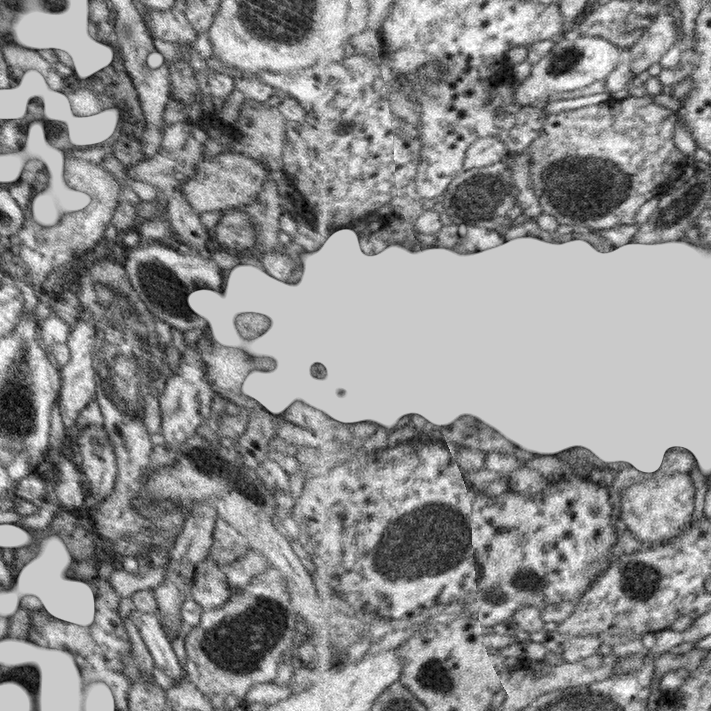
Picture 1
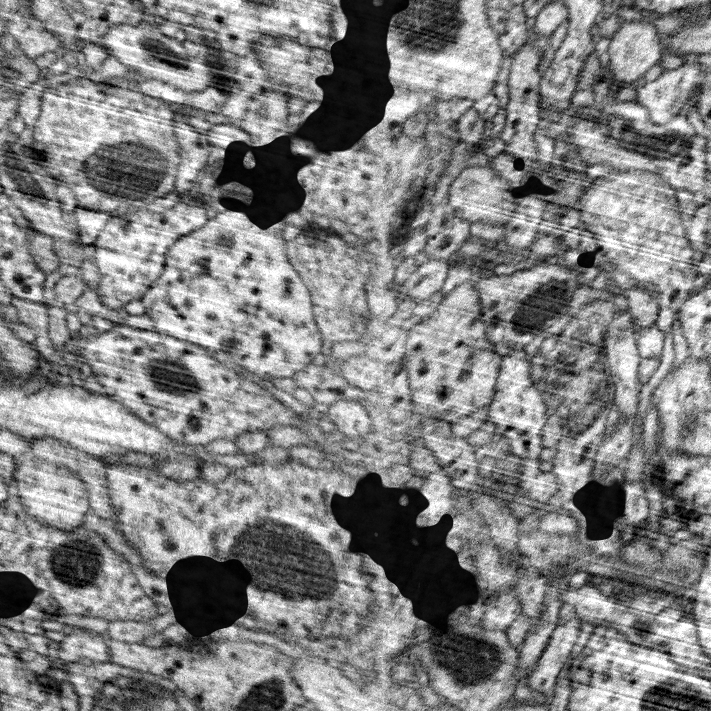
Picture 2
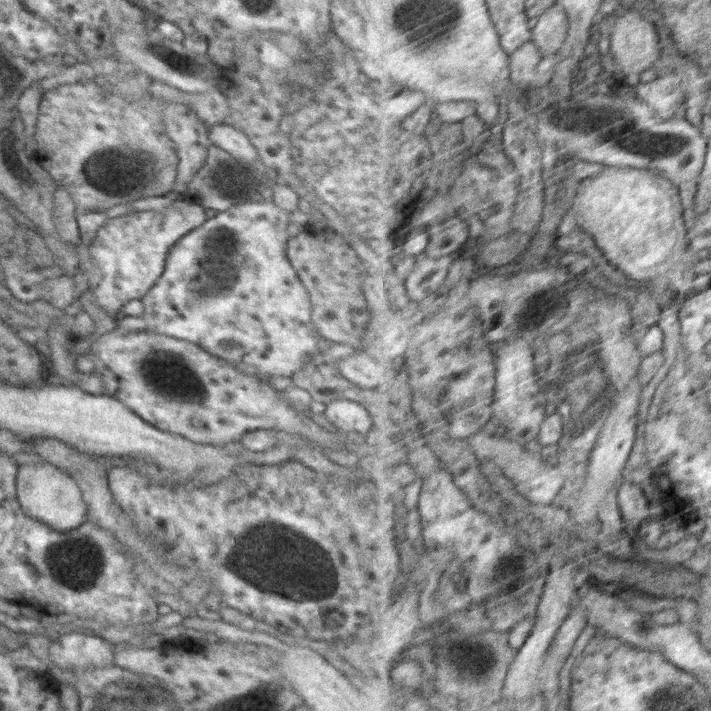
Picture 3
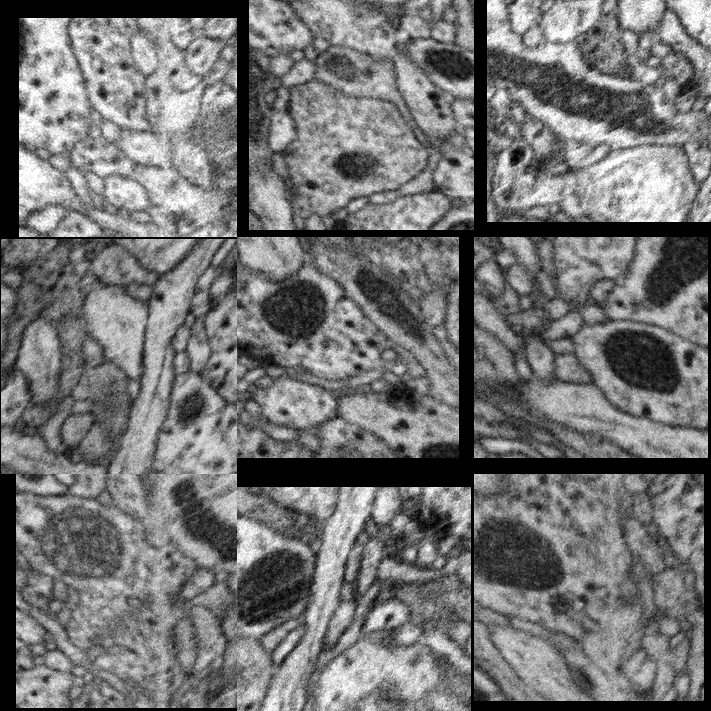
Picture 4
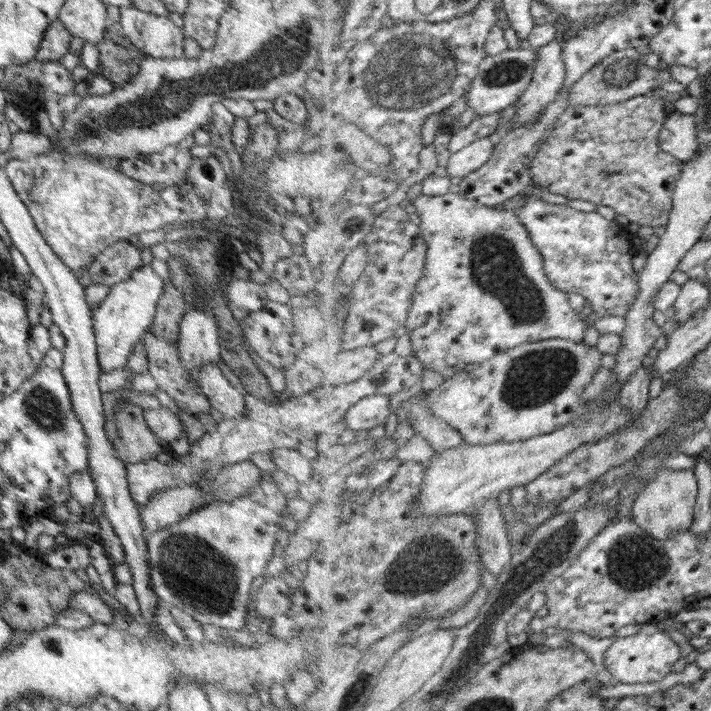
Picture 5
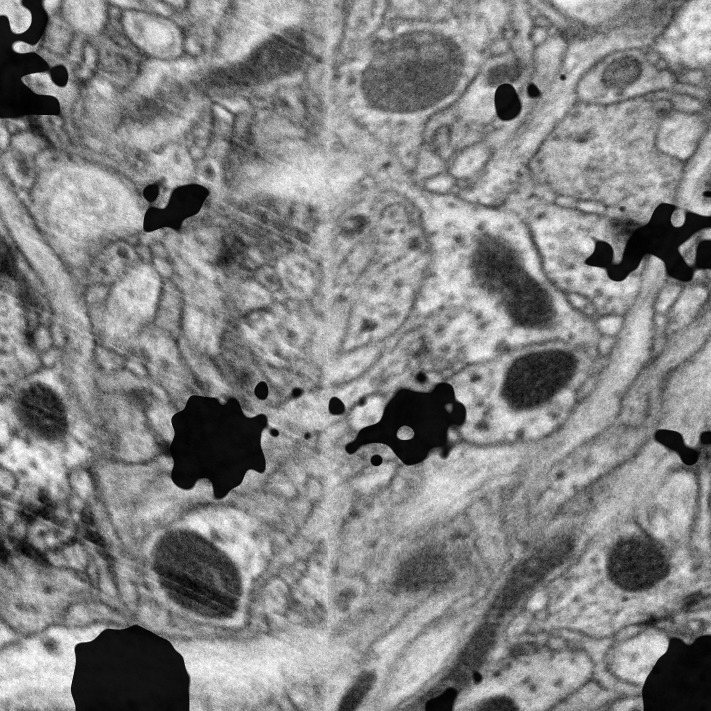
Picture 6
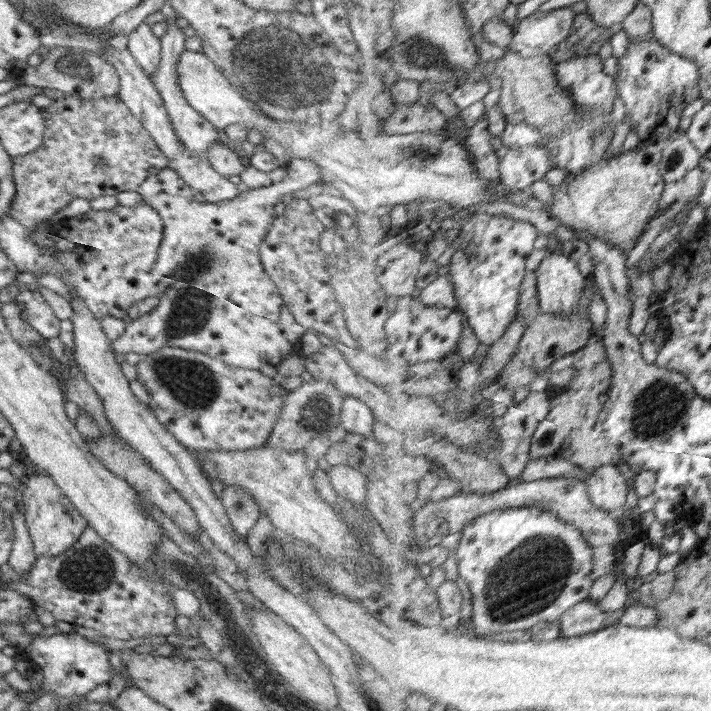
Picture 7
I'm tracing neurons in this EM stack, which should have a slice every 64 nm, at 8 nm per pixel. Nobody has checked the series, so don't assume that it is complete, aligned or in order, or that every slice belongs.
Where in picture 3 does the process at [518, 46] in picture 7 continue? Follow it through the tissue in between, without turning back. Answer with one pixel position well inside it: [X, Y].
[551, 33]

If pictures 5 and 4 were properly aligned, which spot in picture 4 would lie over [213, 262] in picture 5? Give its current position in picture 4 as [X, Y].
[23, 264]

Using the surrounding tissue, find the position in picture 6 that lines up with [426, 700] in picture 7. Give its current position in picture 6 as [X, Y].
[298, 696]

